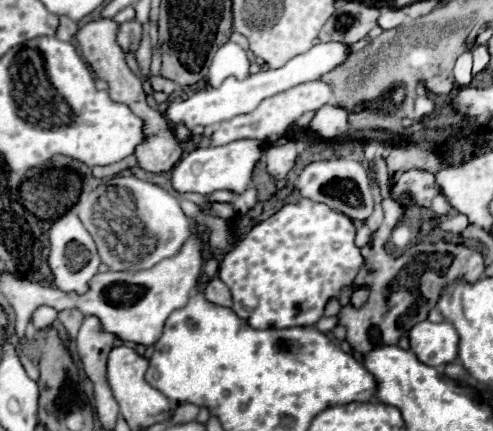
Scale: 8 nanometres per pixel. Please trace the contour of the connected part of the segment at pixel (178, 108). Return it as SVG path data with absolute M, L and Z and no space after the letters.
M318 42L308 52L300 54L300 56L294 56L292 60L288 60L288 64L284 64L280 68L260 70L256 74L250 74L244 80L228 78L220 88L198 90L198 92L190 94L184 100L170 100L166 118L172 124L184 122L188 128L194 128L198 124L200 126L210 126L210 124L218 124L218 122L224 122L224 120L232 120L238 114L252 112L256 108L256 104L260 104L266 98L272 98L272 96L276 96L276 94L292 88L292 86L314 82L314 80L322 78L332 68L340 66L346 60L346 56L348 56L348 44L340 44L340 42Z

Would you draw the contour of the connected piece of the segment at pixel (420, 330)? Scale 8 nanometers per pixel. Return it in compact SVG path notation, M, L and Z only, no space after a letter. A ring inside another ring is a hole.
M424 320L410 330L410 348L420 362L428 366L444 366L458 358L456 328L446 320L434 324Z

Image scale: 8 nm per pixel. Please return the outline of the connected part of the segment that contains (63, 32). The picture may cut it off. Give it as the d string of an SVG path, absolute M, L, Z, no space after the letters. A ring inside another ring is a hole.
M62 16L60 18L60 24L58 24L58 30L56 30L56 38L58 40L72 40L72 36L78 32L78 22Z

